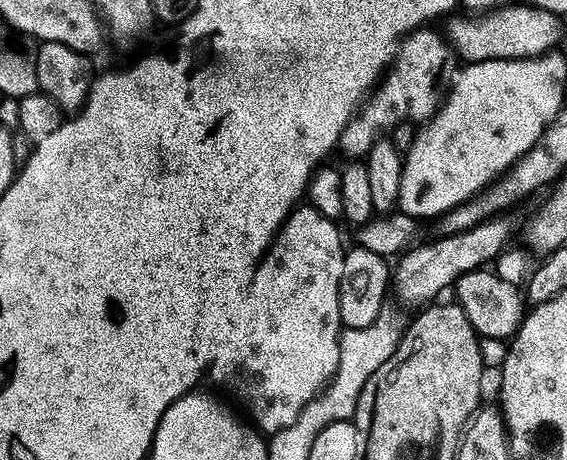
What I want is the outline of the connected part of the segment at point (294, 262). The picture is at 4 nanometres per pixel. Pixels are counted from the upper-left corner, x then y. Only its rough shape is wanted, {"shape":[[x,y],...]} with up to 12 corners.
{"shape":[[297,205],[210,367],[268,436],[338,368],[339,225]]}

